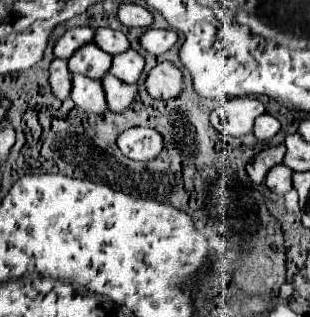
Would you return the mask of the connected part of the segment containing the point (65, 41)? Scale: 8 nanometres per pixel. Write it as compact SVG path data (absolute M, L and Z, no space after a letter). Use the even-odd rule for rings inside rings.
M71 27L67 29L55 43L53 47L53 53L55 57L61 57L61 59L69 59L81 45L85 43L91 43L93 41L93 29L91 27Z

